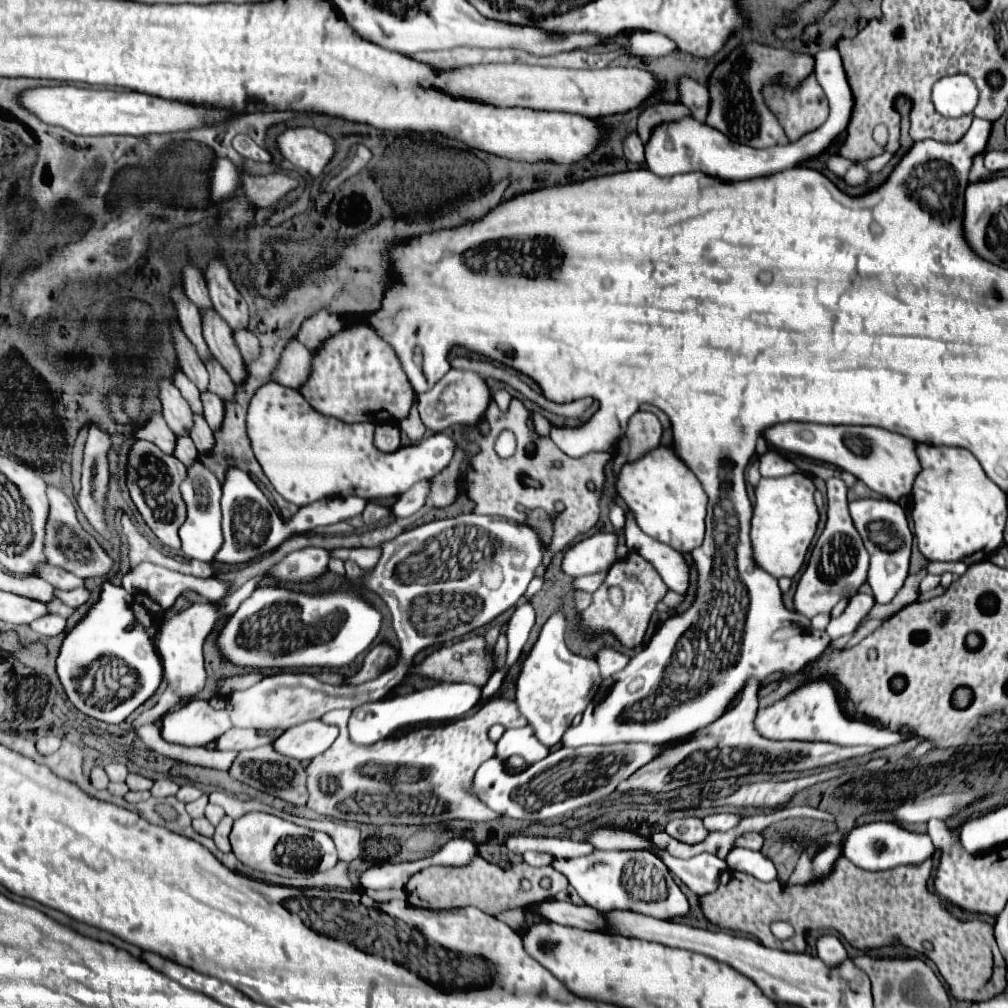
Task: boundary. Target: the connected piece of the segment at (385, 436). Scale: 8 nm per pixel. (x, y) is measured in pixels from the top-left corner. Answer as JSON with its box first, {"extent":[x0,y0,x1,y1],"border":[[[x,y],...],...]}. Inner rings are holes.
{"extent":[375,423,401,453],"border":[[[379,423],[377,429],[375,429],[375,445],[377,449],[381,449],[383,453],[393,453],[399,449],[399,439],[401,433],[399,433],[399,427],[393,425],[393,423]]]}

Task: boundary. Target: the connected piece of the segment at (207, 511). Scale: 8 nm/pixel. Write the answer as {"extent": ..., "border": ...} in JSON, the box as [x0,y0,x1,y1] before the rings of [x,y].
{"extent":[179,463,223,563],"border":[[[197,463],[189,469],[189,477],[181,485],[183,499],[187,503],[187,521],[179,529],[179,537],[183,541],[181,551],[189,559],[199,559],[213,563],[213,557],[217,555],[217,549],[223,545],[223,531],[221,531],[221,483],[213,477],[213,473],[203,465]]]}

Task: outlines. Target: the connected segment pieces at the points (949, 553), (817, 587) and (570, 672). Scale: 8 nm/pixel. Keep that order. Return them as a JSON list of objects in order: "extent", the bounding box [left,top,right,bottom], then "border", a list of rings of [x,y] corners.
[{"extent":[911,443,1007,563],"border":[[[921,443],[917,455],[923,471],[913,485],[911,517],[919,551],[929,561],[979,563],[987,559],[1003,545],[1007,495],[989,481],[979,461],[965,449]]]},{"extent":[795,477,869,619],"border":[[[839,477],[827,481],[827,499],[829,499],[829,511],[827,511],[829,519],[825,531],[817,539],[807,569],[803,571],[795,591],[795,609],[797,613],[809,619],[815,617],[817,613],[829,613],[833,605],[841,601],[841,597],[851,599],[859,591],[859,587],[867,581],[867,571],[869,571],[869,553],[861,541],[859,531],[853,525],[853,519],[849,517],[847,485]]]},{"extent":[515,613,601,747],"border":[[[555,613],[545,623],[541,631],[541,641],[529,653],[517,679],[515,701],[519,705],[519,711],[527,717],[529,725],[533,725],[537,739],[545,747],[555,747],[561,741],[561,735],[571,725],[573,717],[585,711],[587,703],[595,697],[601,683],[597,661],[573,655],[565,645],[563,633],[565,617],[563,613]]]}]

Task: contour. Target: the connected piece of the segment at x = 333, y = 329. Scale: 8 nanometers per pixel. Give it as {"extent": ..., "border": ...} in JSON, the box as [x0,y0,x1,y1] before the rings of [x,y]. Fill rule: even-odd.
{"extent":[297,311,341,353],"border":[[[319,311],[315,313],[311,319],[307,319],[297,335],[297,339],[311,351],[317,353],[321,349],[321,345],[333,337],[337,331],[341,331],[341,317],[339,315],[331,315],[327,311]]]}

